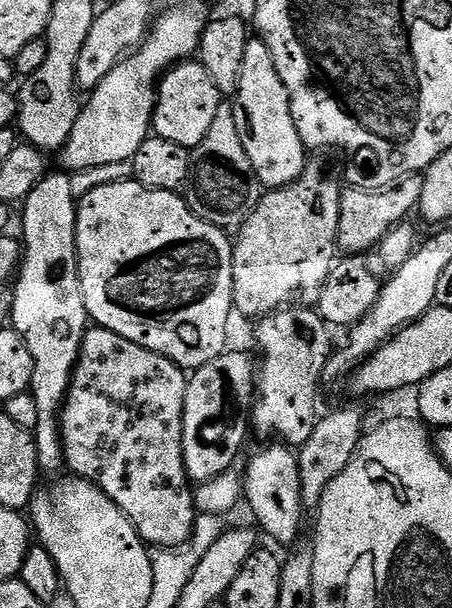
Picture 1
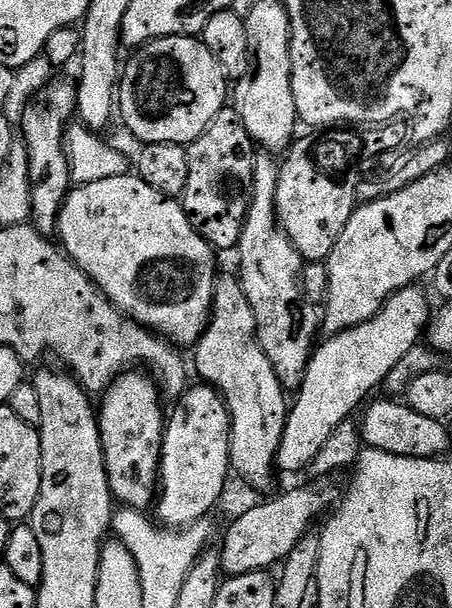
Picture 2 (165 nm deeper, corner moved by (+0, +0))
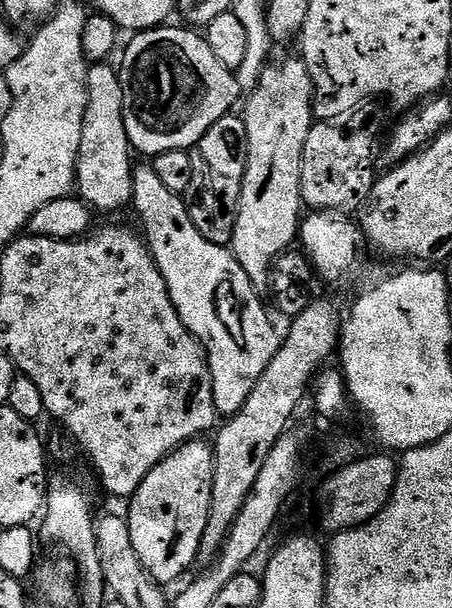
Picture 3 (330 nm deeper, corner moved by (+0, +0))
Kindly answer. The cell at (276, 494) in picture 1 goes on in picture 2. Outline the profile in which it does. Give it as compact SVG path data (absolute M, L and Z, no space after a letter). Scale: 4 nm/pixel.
M221 275L216 282L216 293L212 299L212 318L208 321L208 328L202 334L202 338L196 345L194 345L194 353L196 352L196 368L194 364L194 372L196 372L201 381L207 384L208 387L216 389L224 400L225 406L228 408L228 417L232 423L232 433L230 434L230 458L232 463L230 465L231 471L236 472L249 484L252 488L257 488L258 491L264 492L272 484L272 475L277 475L278 469L276 467L276 455L280 449L282 442L282 434L286 430L286 422L288 421L288 409L290 407L289 397L286 395L286 389L282 386L282 382L278 382L278 374L274 374L274 366L270 366L270 358L266 358L266 354L262 350L262 346L256 337L256 323L254 322L254 310L250 310L250 302L246 302L246 294L242 290L239 279L235 275L224 276Z

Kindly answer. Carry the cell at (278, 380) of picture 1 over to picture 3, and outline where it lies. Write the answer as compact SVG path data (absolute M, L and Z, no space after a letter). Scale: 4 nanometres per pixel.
M293 56L270 65L261 74L257 92L242 111L248 157L230 247L257 290L269 287L273 264L297 243L302 223L302 150L314 123L312 98L316 87L303 59Z

